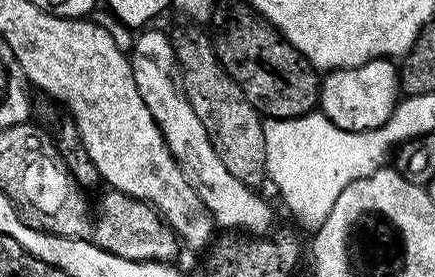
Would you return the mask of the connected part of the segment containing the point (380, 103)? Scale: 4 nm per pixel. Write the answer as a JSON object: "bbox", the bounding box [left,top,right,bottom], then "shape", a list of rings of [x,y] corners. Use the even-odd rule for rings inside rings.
{"bbox":[318,58,400,132],"shape":[[[377,58],[363,66],[355,66],[353,70],[331,70],[321,79],[318,88],[320,113],[332,120],[336,128],[352,132],[385,124],[399,98],[400,74],[395,63],[388,58]]]}

